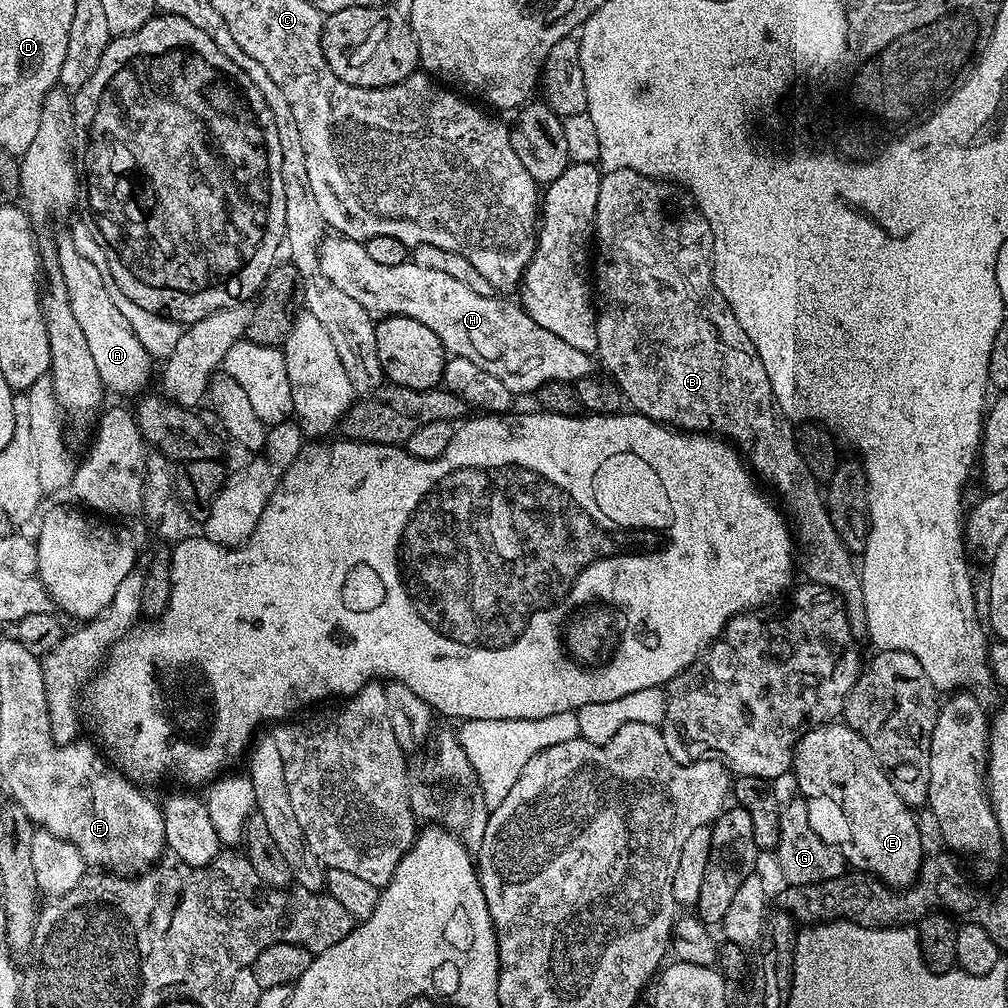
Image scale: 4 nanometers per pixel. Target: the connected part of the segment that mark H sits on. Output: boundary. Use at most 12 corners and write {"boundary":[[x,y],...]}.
{"boundary":[[343,234],[326,278],[367,312],[430,326],[513,394],[593,375],[519,303]]}

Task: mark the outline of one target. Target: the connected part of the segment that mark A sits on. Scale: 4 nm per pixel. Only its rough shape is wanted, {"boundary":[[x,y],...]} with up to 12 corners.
{"boundary":[[54,251],[70,310],[109,393],[132,396],[154,358],[114,306],[98,266]]}

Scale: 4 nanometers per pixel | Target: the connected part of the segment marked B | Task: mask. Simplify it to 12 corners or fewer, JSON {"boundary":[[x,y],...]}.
{"boundary":[[604,172],[598,346],[623,399],[727,438],[807,579],[864,628],[857,565],[712,276],[678,184]]}

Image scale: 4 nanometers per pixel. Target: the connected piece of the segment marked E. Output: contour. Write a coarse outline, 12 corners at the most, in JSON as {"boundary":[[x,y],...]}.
{"boundary":[[843,722],[791,771],[814,834],[891,888],[926,849],[913,809]]}

